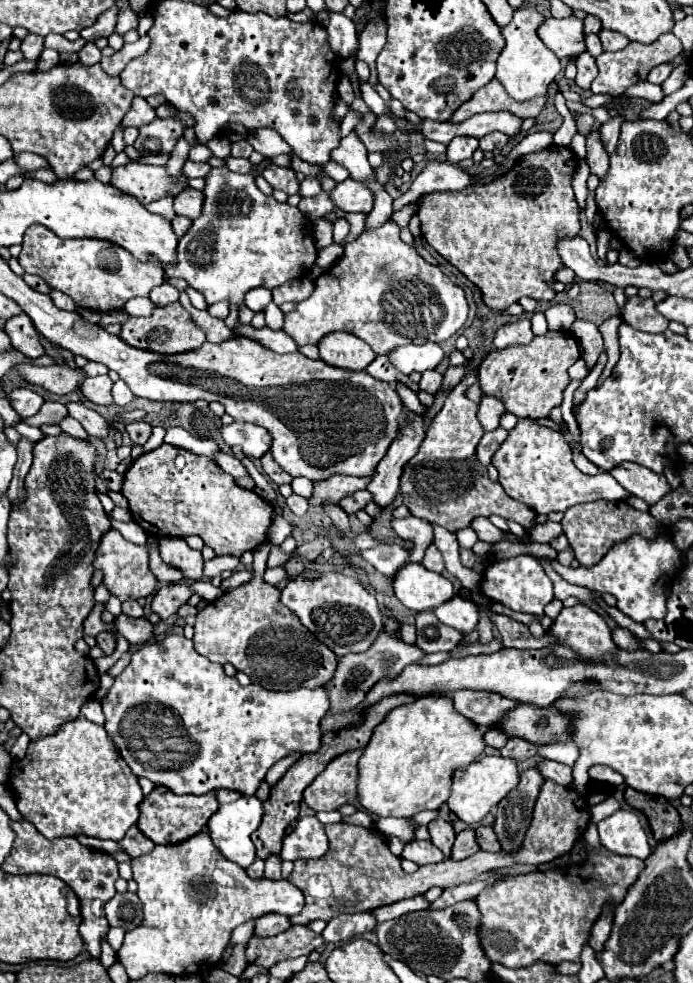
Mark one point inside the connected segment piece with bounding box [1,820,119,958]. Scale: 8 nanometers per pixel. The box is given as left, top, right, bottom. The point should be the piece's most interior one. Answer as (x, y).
(91, 874)

